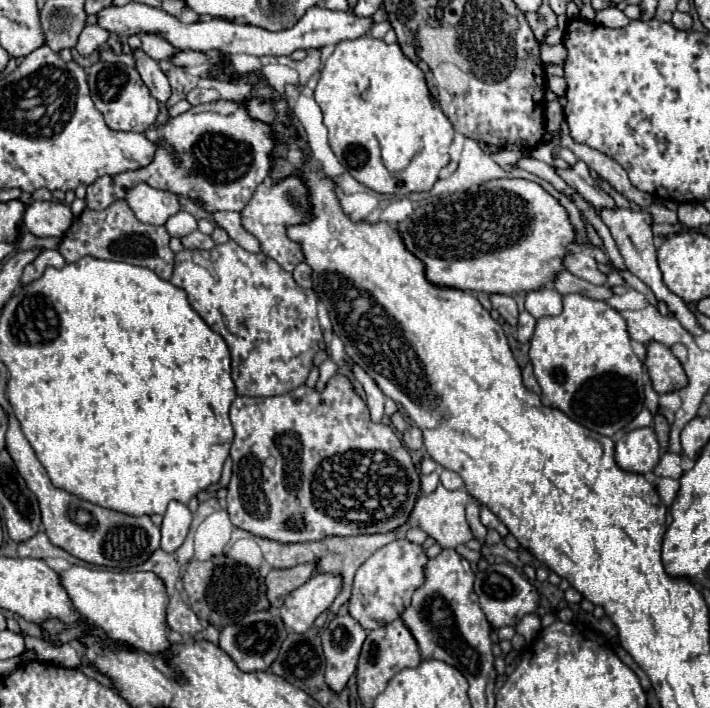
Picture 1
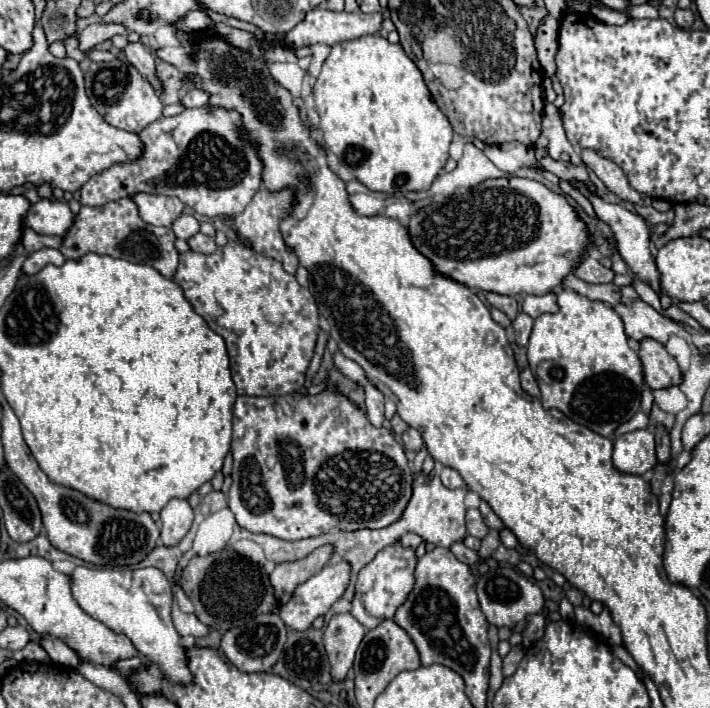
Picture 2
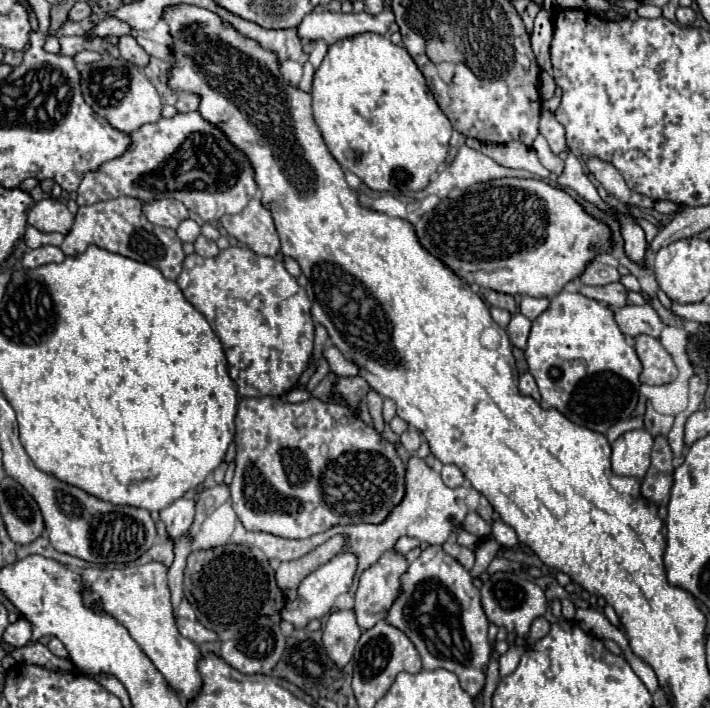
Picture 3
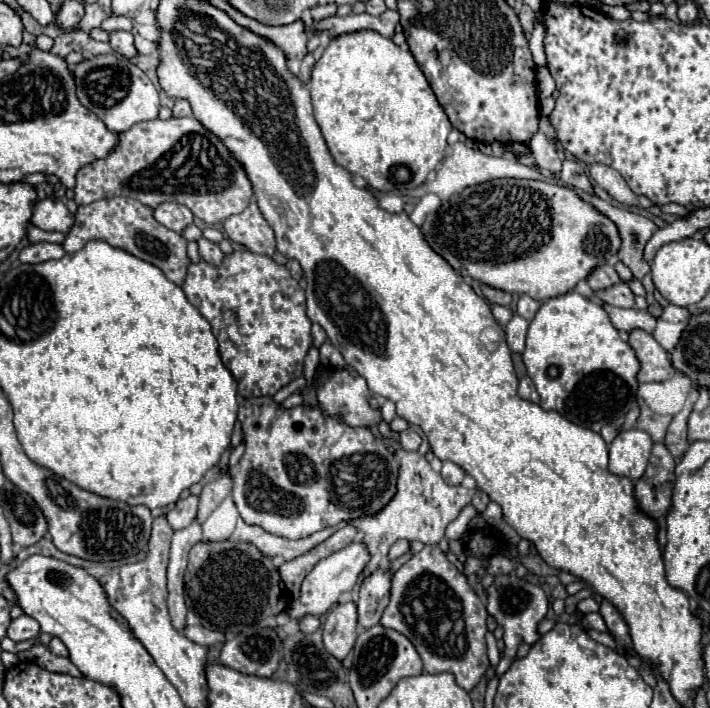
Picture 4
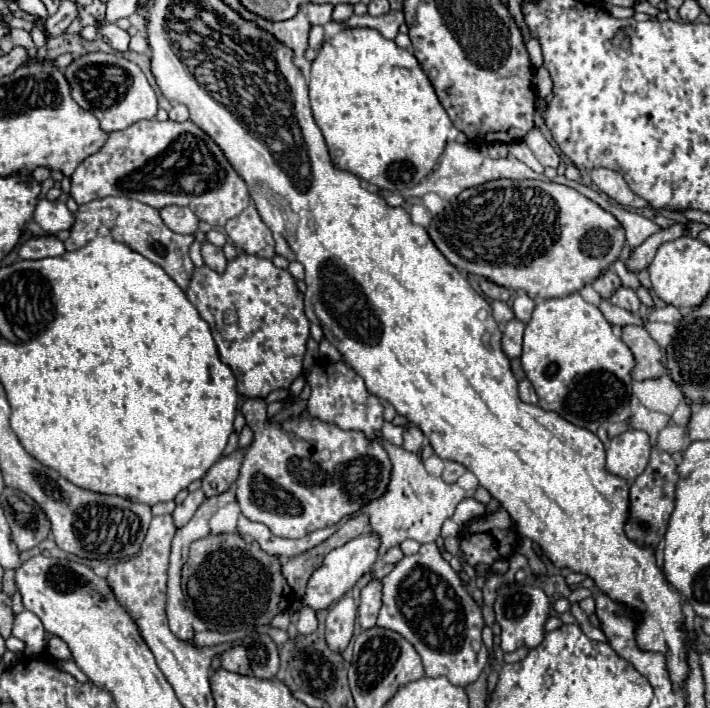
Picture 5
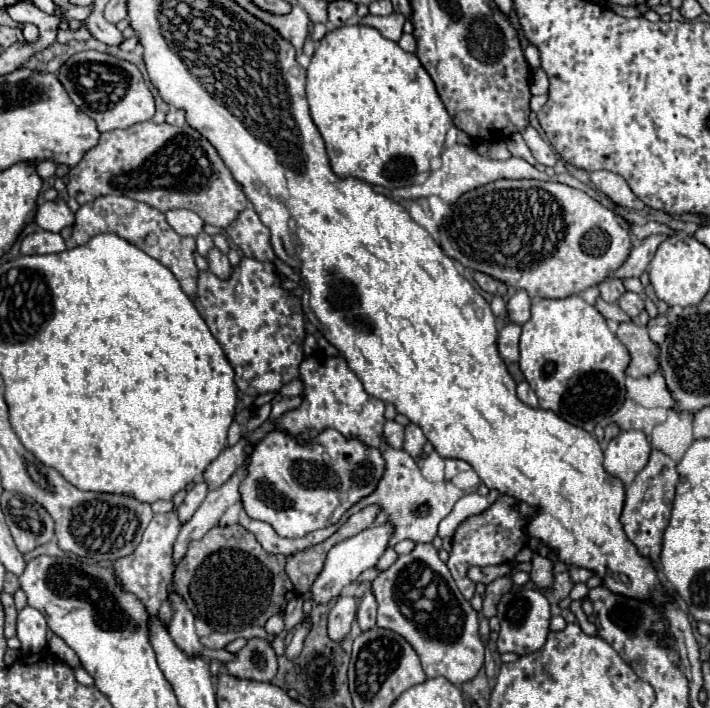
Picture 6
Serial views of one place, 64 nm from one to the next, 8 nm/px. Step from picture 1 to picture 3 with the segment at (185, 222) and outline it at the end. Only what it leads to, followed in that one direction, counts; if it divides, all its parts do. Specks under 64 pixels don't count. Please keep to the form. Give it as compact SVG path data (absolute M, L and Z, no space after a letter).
M186 218L186 220L180 222L176 234L178 234L178 238L180 238L182 242L192 242L192 240L196 240L196 236L200 234L200 226L198 226L192 218Z

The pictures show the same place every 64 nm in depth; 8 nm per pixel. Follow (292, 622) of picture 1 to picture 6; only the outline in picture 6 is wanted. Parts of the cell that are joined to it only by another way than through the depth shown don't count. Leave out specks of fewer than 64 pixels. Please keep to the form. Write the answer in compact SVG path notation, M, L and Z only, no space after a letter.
M388 524L372 526L372 528L364 530L364 532L360 532L360 534L352 536L352 538L348 538L348 540L340 542L340 544L336 544L336 546L328 552L326 564L324 564L322 572L318 574L318 578L314 580L312 588L310 588L312 600L314 600L316 604L328 604L330 600L334 600L334 598L338 598L338 596L340 596L342 588L346 588L348 584L356 582L356 578L358 578L364 570L368 570L368 568L372 568L372 566L376 566L378 558L384 554L384 550L386 550L386 546L388 546L390 532L392 532L392 528L390 528Z

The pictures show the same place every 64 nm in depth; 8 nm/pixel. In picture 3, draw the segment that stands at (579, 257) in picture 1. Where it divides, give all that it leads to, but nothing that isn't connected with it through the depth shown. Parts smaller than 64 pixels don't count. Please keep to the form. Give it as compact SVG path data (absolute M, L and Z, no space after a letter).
M592 260L586 266L586 270L582 272L580 282L588 284L588 286L604 286L604 284L610 284L610 282L618 282L618 278L620 278L620 274L618 274L616 268L600 264L598 260Z

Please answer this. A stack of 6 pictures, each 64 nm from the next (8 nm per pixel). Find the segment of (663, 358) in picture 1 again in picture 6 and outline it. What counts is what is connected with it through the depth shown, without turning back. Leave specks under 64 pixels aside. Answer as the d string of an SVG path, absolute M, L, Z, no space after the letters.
M624 322L620 324L616 336L622 340L622 344L630 350L630 366L626 370L628 376L640 378L650 376L654 372L660 372L658 362L658 346L650 340L646 326L640 326L636 322Z

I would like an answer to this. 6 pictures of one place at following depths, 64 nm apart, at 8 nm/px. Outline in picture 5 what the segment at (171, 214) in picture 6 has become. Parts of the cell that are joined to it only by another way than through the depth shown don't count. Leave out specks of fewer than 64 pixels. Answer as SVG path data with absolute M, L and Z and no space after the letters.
M164 206L160 210L160 218L170 230L178 234L194 234L198 230L198 218L190 208Z

